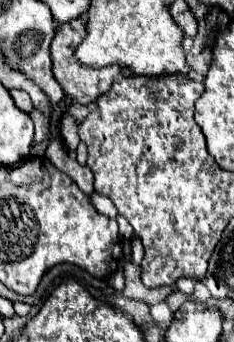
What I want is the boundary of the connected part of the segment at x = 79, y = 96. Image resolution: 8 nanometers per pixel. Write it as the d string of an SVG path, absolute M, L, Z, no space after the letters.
M74 19L74 21L68 21L68 23L62 23L56 31L56 37L52 41L52 71L54 71L54 77L58 79L58 83L62 85L64 93L68 97L72 97L74 103L80 103L80 105L88 105L92 101L96 101L100 95L104 95L106 91L110 91L116 75L122 71L120 65L110 65L110 67L102 67L102 69L94 69L94 67L86 67L82 65L76 57L74 57L74 51L76 51L76 45L86 37L86 23L84 19Z

